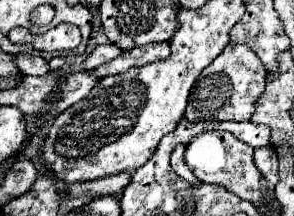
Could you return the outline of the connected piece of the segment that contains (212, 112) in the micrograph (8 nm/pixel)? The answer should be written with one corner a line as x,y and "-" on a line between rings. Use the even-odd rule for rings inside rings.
246,44
226,46
222,54
198,76
198,82
192,86
186,106
188,120
234,120
244,122
250,120
258,98
266,86
266,68
258,60
258,56

